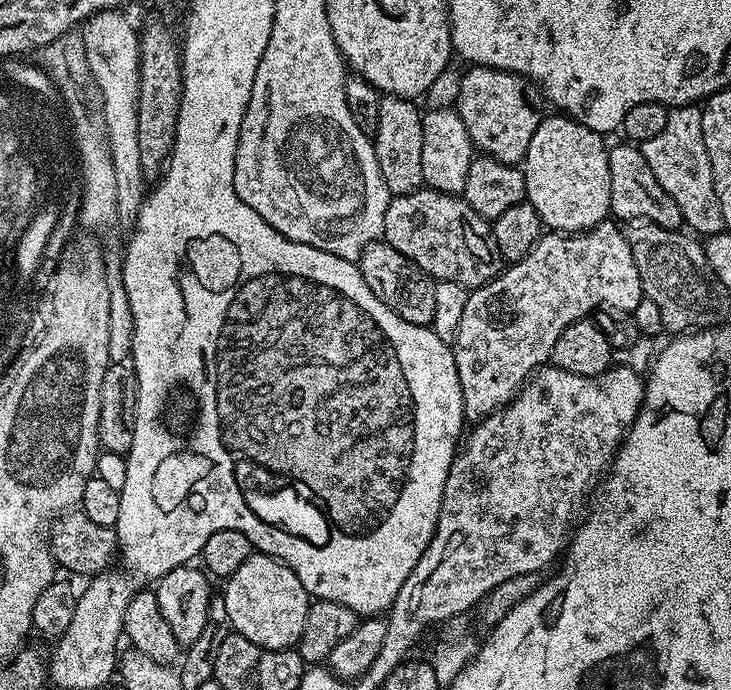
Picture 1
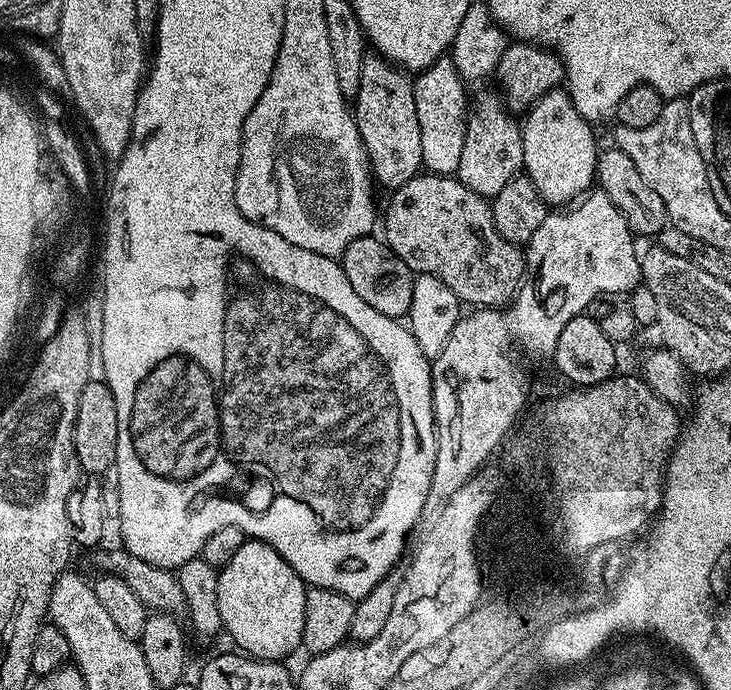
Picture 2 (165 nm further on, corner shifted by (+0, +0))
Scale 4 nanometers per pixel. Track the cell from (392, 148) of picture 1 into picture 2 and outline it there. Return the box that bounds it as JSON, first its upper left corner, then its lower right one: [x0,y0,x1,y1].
[354,54,422,190]

